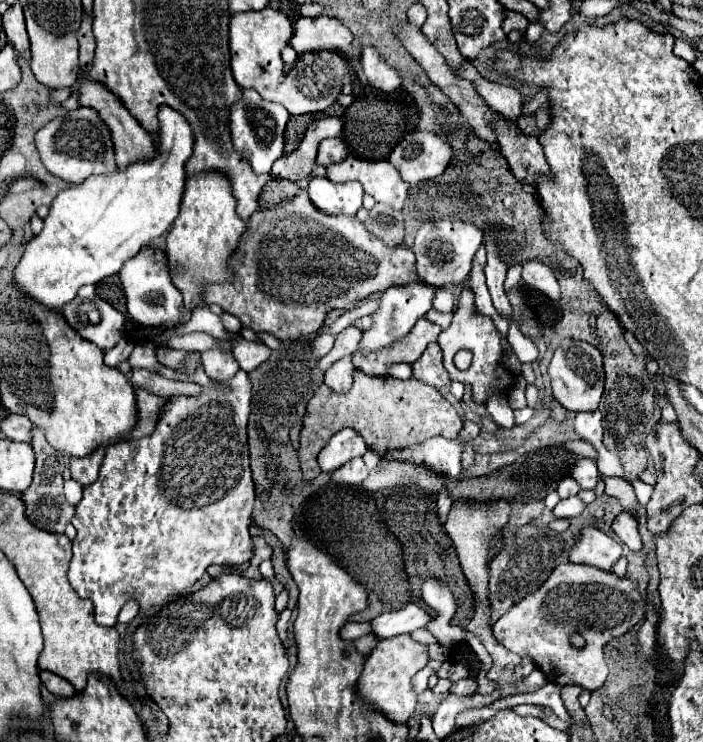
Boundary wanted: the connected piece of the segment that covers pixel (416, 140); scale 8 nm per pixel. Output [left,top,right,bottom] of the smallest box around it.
[389,132,451,184]

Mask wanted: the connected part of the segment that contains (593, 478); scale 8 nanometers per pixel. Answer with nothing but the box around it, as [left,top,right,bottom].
[571,458,601,490]

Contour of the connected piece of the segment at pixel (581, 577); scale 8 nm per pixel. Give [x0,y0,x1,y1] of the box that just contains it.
[493,562,645,690]

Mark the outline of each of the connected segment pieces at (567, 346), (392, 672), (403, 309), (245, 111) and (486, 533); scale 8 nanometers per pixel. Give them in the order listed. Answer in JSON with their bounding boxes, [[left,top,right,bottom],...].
[[549,338,605,412],[357,634,429,722],[355,284,435,356],[229,88,289,172],[445,500,511,602]]

